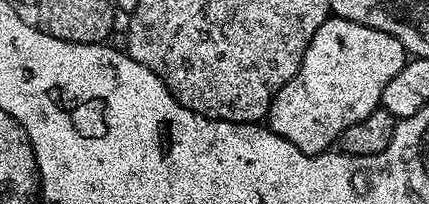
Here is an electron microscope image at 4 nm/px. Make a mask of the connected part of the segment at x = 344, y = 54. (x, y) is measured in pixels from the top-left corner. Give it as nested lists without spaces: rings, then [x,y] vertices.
[[[330,16],[309,40],[297,74],[274,95],[267,127],[304,153],[332,150],[343,130],[379,108],[383,87],[399,75],[406,60],[407,52],[399,39],[362,23]]]

